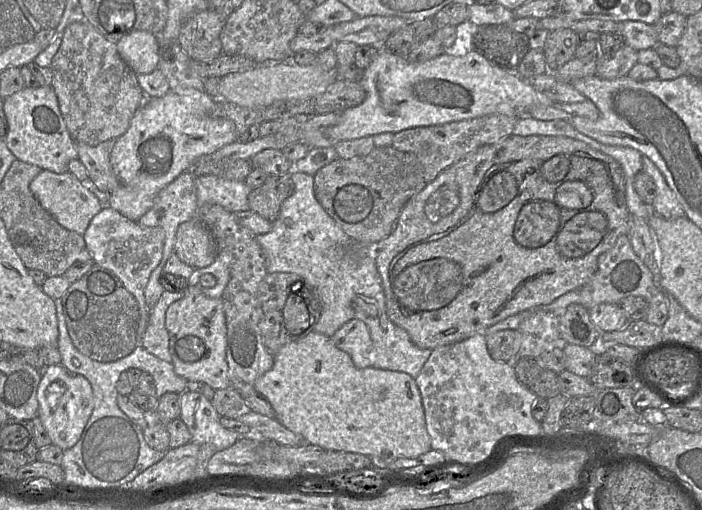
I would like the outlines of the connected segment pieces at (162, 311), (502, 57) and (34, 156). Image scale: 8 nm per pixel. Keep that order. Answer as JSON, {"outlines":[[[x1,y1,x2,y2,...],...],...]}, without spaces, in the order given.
{"outlines":[[[164,291,156,305,150,311,146,332,141,340,141,345,156,357,172,362,169,351,169,334,166,329,166,311,170,304,181,299,185,291]],[[507,24,478,26,472,37,472,49,489,62,515,71,529,51,529,36,516,32]],[[52,86,24,87,4,99,3,109,7,120,5,143,16,159,57,174,69,171,69,163,78,158,77,144,68,132]]]}

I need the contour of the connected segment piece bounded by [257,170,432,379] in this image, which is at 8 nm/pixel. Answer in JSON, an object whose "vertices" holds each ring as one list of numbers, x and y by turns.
{"vertices":[[296,170,291,175,293,193,282,203,270,231,257,236,267,272,295,273,303,279,302,286,312,290,316,323,308,333,316,331,331,337,351,319,362,320,373,341,372,367,405,372,415,379,432,349,416,346,407,331,390,320,373,253,365,253,364,246,352,243,356,241,322,208,314,194,314,176]]}

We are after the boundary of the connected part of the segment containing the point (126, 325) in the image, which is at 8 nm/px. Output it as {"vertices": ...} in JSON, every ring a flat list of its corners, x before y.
{"vertices":[[94,264,80,279,71,283,61,299,71,341,84,355,99,362,114,362,126,357,138,346,138,302,111,270]]}

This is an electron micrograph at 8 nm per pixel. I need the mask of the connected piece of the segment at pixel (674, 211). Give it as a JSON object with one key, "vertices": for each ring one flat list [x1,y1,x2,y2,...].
{"vertices":[[644,155,642,156,642,165,642,171,651,177,656,186,656,196,651,206,651,212,668,220,684,217,683,207,656,165]]}

